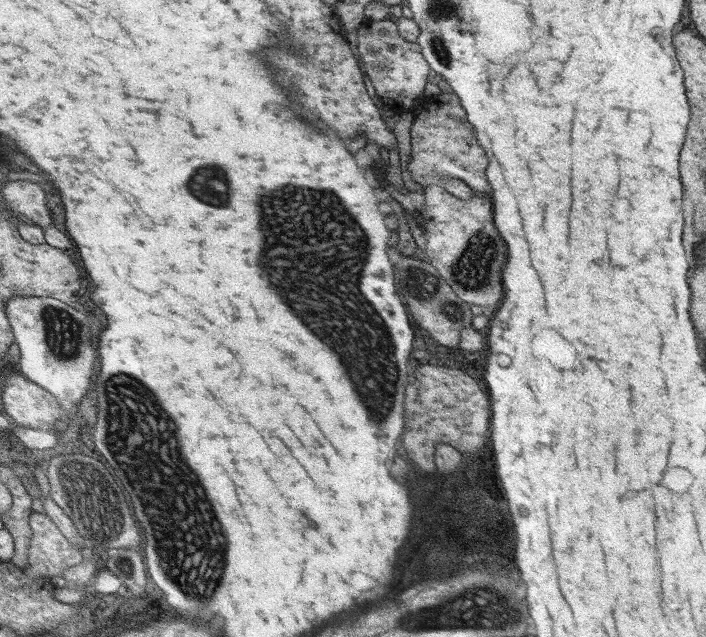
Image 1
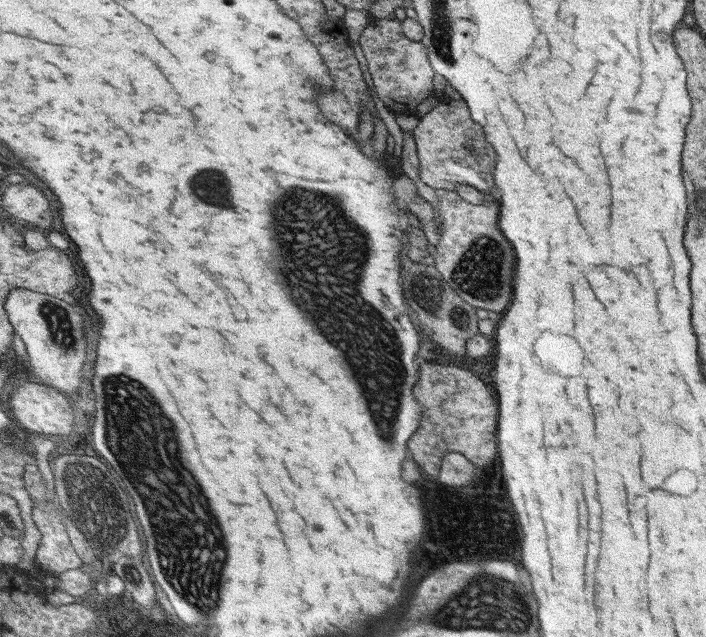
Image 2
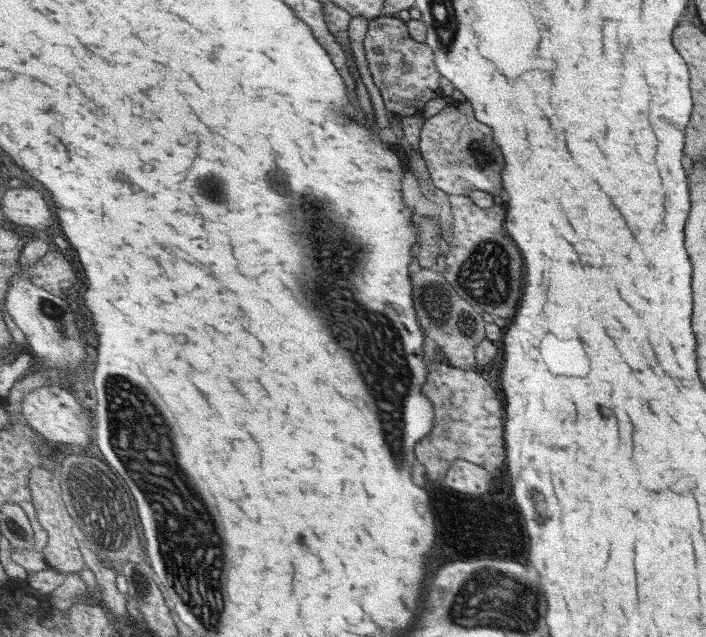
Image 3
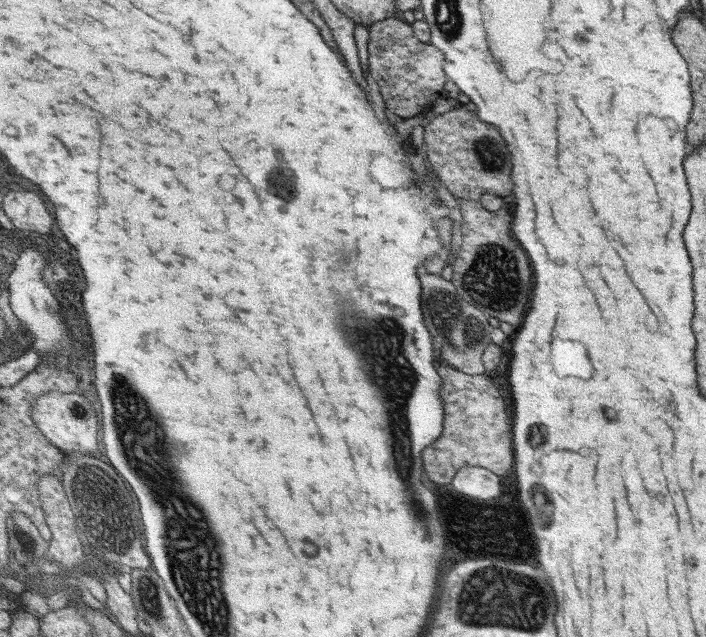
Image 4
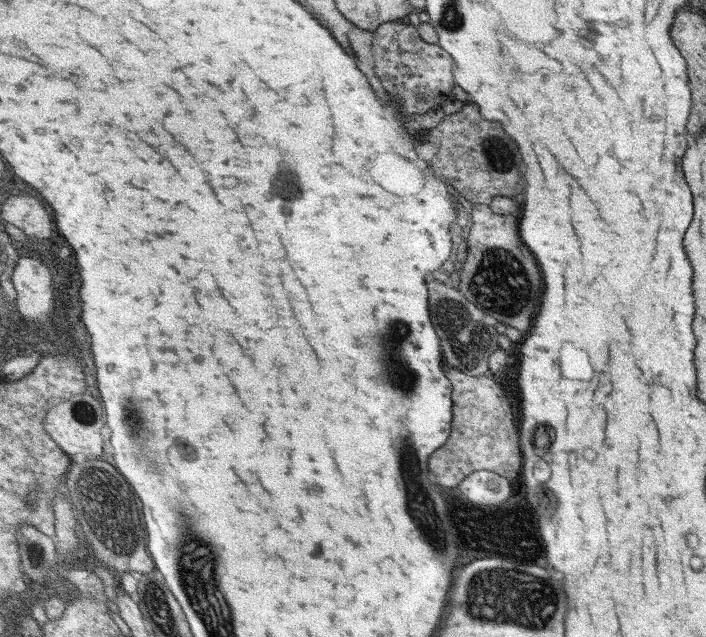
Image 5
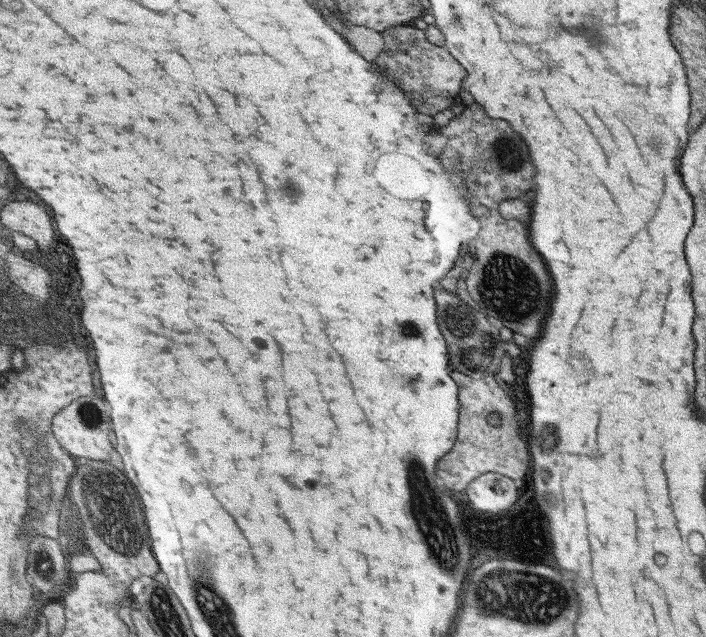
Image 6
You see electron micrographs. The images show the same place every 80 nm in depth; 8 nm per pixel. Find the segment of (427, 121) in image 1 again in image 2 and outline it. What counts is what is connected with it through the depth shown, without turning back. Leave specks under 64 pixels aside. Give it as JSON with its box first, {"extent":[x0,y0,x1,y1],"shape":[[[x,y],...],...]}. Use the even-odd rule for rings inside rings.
{"extent":[411,99,495,193],"shape":[[[449,99],[448,103],[438,103],[433,109],[425,113],[411,132],[416,144],[416,154],[419,159],[419,178],[429,187],[437,192],[439,190],[446,193],[453,193],[455,185],[469,185],[478,192],[490,193],[493,186],[492,170],[495,164],[495,152],[489,144],[483,142],[483,132],[479,126],[469,120],[467,108],[463,100],[457,102],[456,99]]]}

